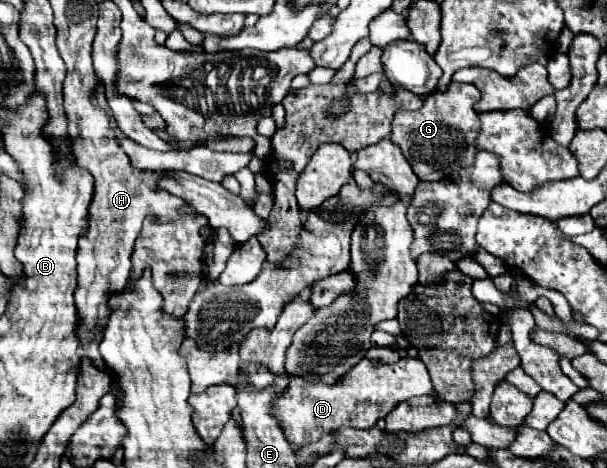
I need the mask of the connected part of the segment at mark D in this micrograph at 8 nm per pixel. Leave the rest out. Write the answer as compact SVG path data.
M405 357L393 365L375 365L369 359L361 359L347 377L335 385L291 377L285 393L275 399L273 411L281 421L289 443L303 447L343 425L353 429L371 429L379 419L387 417L395 405L419 395L433 395L431 377L421 359Z

